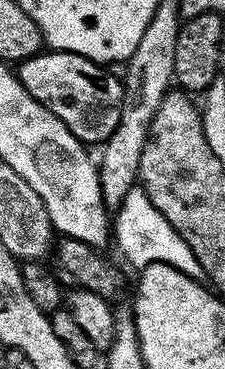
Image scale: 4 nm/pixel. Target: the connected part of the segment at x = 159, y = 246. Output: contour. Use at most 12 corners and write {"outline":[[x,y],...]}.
{"outline":[[130,190],[113,218],[113,238],[135,268],[164,262],[203,274],[193,248]]}

